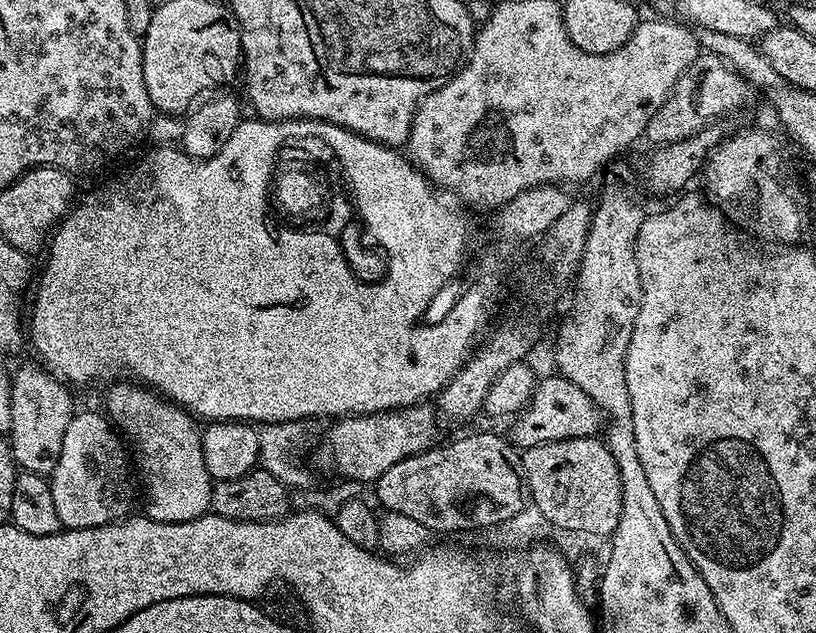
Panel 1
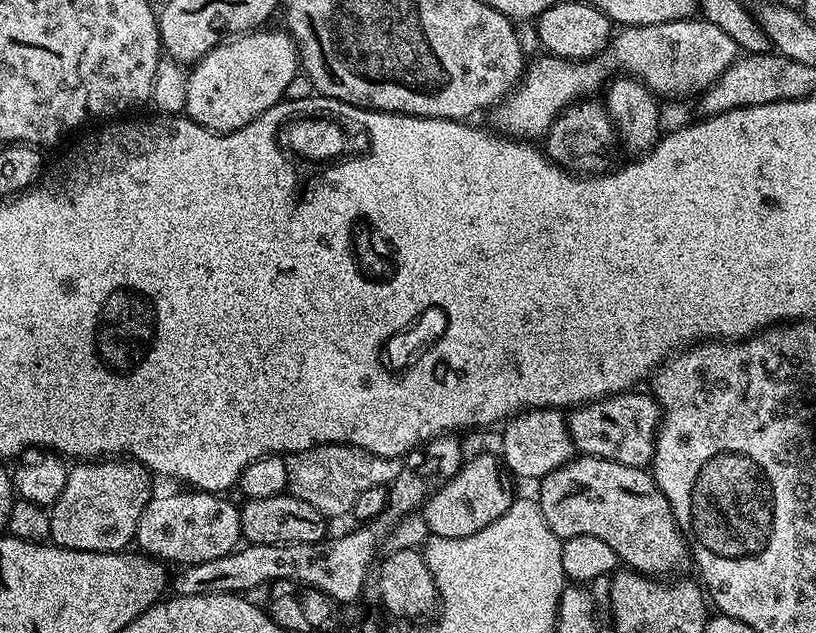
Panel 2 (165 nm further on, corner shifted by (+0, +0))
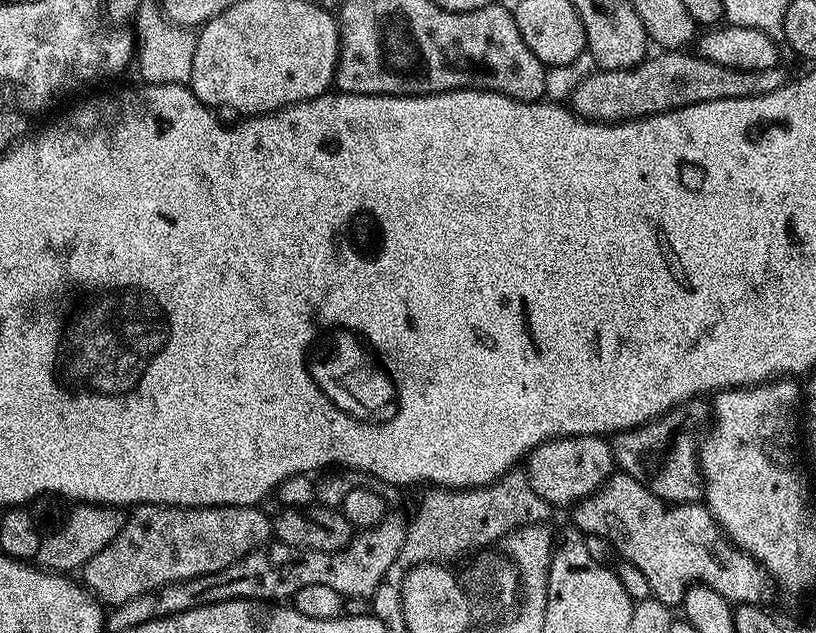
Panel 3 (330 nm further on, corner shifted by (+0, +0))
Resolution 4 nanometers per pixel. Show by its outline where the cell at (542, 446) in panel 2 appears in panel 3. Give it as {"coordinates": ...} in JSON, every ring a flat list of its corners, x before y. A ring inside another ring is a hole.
{"coordinates":[[561,436,558,440,548,440,545,444,540,444,526,458,528,481,534,492,554,508,556,506,568,508,592,496,615,473,615,470,611,443,603,436]]}

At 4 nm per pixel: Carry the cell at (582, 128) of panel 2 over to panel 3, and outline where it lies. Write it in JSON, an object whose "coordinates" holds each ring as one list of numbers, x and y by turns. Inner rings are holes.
{"coordinates":[[660,50,643,62,622,70,596,70,577,86,570,107,577,116,593,122,641,120,644,116,662,114,698,102,718,102,734,98,758,98,789,83,790,76,777,66,770,70,742,70,710,62,688,50]]}

